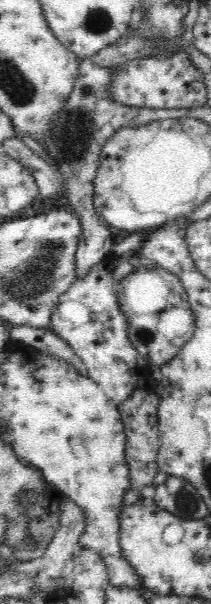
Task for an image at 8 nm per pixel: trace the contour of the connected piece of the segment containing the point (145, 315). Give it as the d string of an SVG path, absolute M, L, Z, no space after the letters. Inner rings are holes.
M155 264L144 265L136 268L120 282L119 304L124 313L124 318L128 319L128 338L138 349L140 355L146 358L148 364L157 364L158 366L168 365L180 352L185 342L192 338L195 330L195 316L190 318L190 330L184 336L176 338L166 338L160 330L160 318L166 310L178 308L178 306L189 306L187 292L183 288L181 280L171 272L164 270L161 266Z

